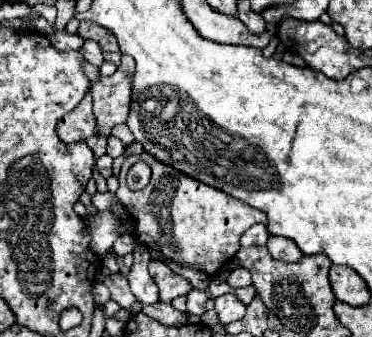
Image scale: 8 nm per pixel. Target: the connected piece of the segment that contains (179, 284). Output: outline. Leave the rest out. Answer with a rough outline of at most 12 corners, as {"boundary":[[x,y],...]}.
{"boundary":[[161,259],[149,261],[159,301],[187,295],[191,283]]}

